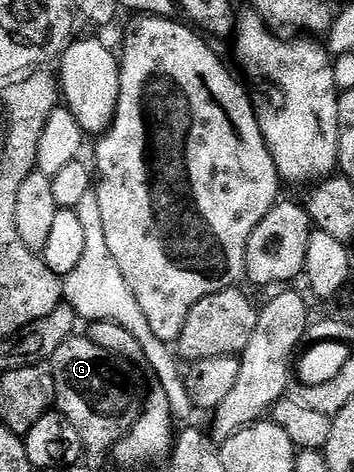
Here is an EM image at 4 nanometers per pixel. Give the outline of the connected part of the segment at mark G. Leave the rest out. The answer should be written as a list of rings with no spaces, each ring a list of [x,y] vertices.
[[[87,337],[62,341],[50,360],[54,377],[55,410],[61,411],[74,425],[82,445],[90,456],[111,452],[118,440],[138,421],[142,410],[142,387],[137,364],[119,355],[98,349]]]

